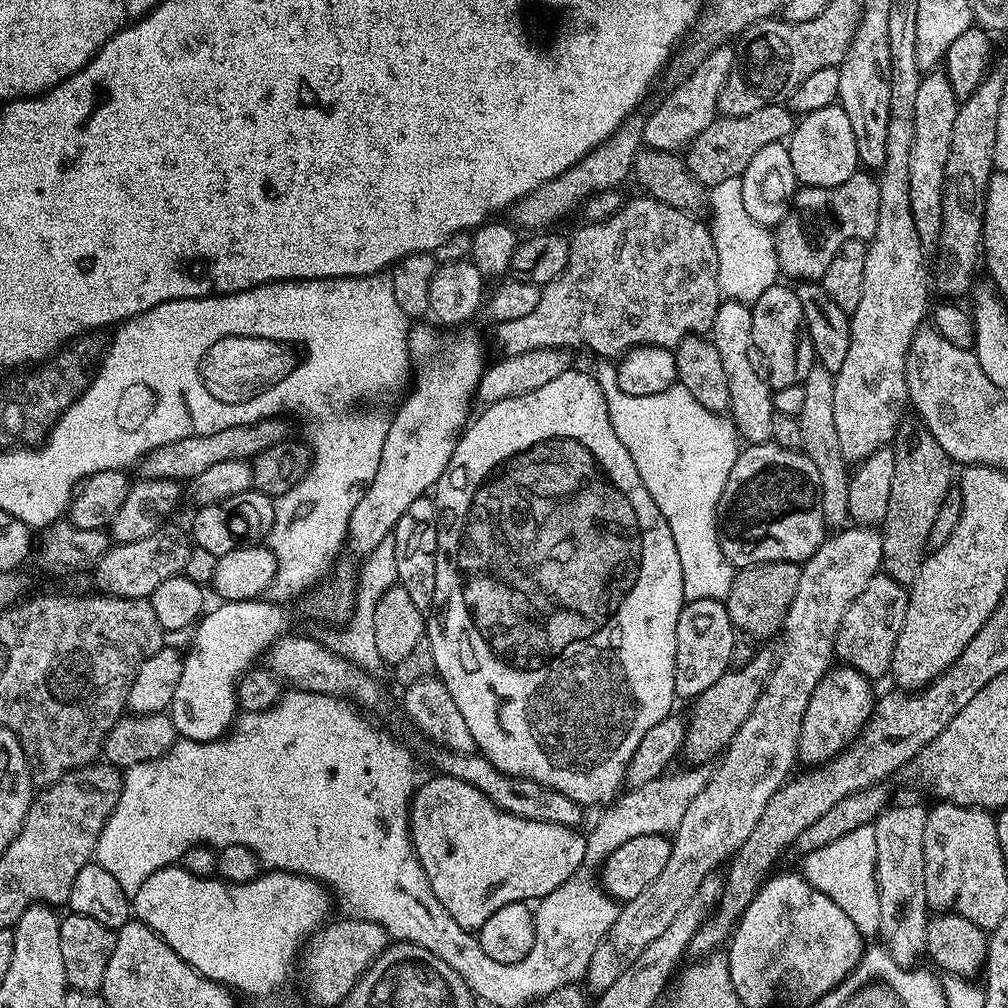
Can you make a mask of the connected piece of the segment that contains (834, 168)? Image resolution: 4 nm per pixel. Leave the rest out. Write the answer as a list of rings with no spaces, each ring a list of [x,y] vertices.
[[[839,102],[824,106],[822,110],[803,115],[787,137],[786,145],[790,154],[791,165],[797,181],[806,188],[837,188],[850,177],[856,175],[861,167],[858,158],[858,146],[854,142],[854,126],[850,126],[850,117]]]

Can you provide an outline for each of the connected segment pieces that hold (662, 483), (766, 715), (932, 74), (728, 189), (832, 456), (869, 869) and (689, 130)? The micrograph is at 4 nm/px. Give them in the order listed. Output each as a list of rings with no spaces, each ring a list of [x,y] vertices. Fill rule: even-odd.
[[[608,386],[604,388],[604,397],[614,434],[618,434],[622,446],[630,450],[630,458],[634,458],[634,466],[638,466],[638,478],[642,478],[642,486],[650,490],[650,498],[654,498],[658,510],[662,510],[670,526],[670,534],[674,534],[674,546],[678,546],[678,560],[682,562],[685,601],[724,602],[730,594],[734,569],[722,554],[718,513],[724,487],[738,455],[735,424],[727,415],[707,409],[698,398],[694,398],[694,394],[690,394],[690,390],[679,386],[649,396],[627,396],[621,388]]]
[[[848,526],[837,532],[840,533],[837,536],[829,535],[824,544],[818,546],[816,553],[804,561],[798,578],[798,590],[795,591],[789,612],[785,616],[782,635],[779,637],[780,653],[775,653],[772,672],[764,681],[764,688],[760,691],[756,705],[750,710],[750,718],[742,722],[738,734],[734,734],[719,757],[712,777],[701,783],[699,794],[692,799],[690,806],[686,806],[686,814],[682,814],[682,822],[675,828],[671,839],[670,862],[666,862],[662,874],[658,874],[658,878],[654,878],[654,882],[650,882],[650,886],[646,886],[646,890],[638,894],[638,898],[627,901],[617,911],[616,920],[594,950],[582,981],[583,987],[588,987],[593,994],[609,990],[634,962],[638,962],[642,950],[646,950],[646,946],[650,946],[650,942],[659,938],[669,928],[670,922],[674,922],[674,918],[682,914],[694,894],[698,894],[701,886],[715,873],[712,871],[720,867],[723,869],[732,860],[758,825],[770,798],[774,797],[789,777],[788,771],[798,756],[800,726],[810,694],[816,689],[821,677],[833,667],[832,652],[834,656],[838,648],[836,636],[840,632],[842,618],[846,610],[850,610],[850,602],[854,602],[854,598],[858,598],[858,594],[866,590],[870,578],[877,576],[882,568],[882,542],[879,533],[859,526]]]
[[[928,70],[921,75],[918,95],[914,98],[914,146],[910,154],[910,206],[914,214],[914,224],[925,242],[935,241],[940,233],[940,202],[944,193],[944,167],[950,158],[950,138],[954,138],[954,118],[958,107],[953,81],[943,71]]]
[[[741,177],[726,178],[726,182],[718,182],[710,188],[710,208],[712,204],[712,220],[710,227],[714,246],[718,250],[718,274],[720,275],[720,295],[737,304],[751,306],[755,300],[762,298],[762,293],[771,284],[777,283],[776,242],[773,233],[767,227],[756,222],[746,214],[745,203],[742,202]]]
[[[813,363],[803,385],[806,390],[806,399],[802,402],[802,410],[798,417],[802,426],[802,451],[808,455],[810,462],[814,462],[814,466],[818,466],[818,482],[822,486],[822,512],[825,525],[844,526],[849,523],[852,476],[850,465],[842,458],[842,449],[838,447],[838,429],[834,426],[834,373],[823,368],[821,364]]]
[[[871,824],[858,826],[858,830],[853,830],[851,834],[845,834],[843,838],[838,838],[838,842],[830,842],[830,846],[822,846],[822,850],[814,850],[809,856],[803,857],[802,875],[806,883],[816,892],[821,892],[834,902],[834,906],[839,906],[858,926],[861,936],[865,938],[875,937],[878,933],[878,918],[880,912],[878,907],[878,886],[876,885],[876,851],[874,850],[874,827]]]
[[[724,42],[706,58],[702,58],[698,70],[694,70],[694,74],[690,74],[690,78],[686,78],[686,82],[682,82],[679,88],[671,89],[667,93],[669,96],[661,102],[660,109],[652,117],[647,117],[644,123],[644,144],[647,147],[668,152],[683,149],[717,119],[717,99],[736,65],[736,48],[730,45],[731,43]]]

